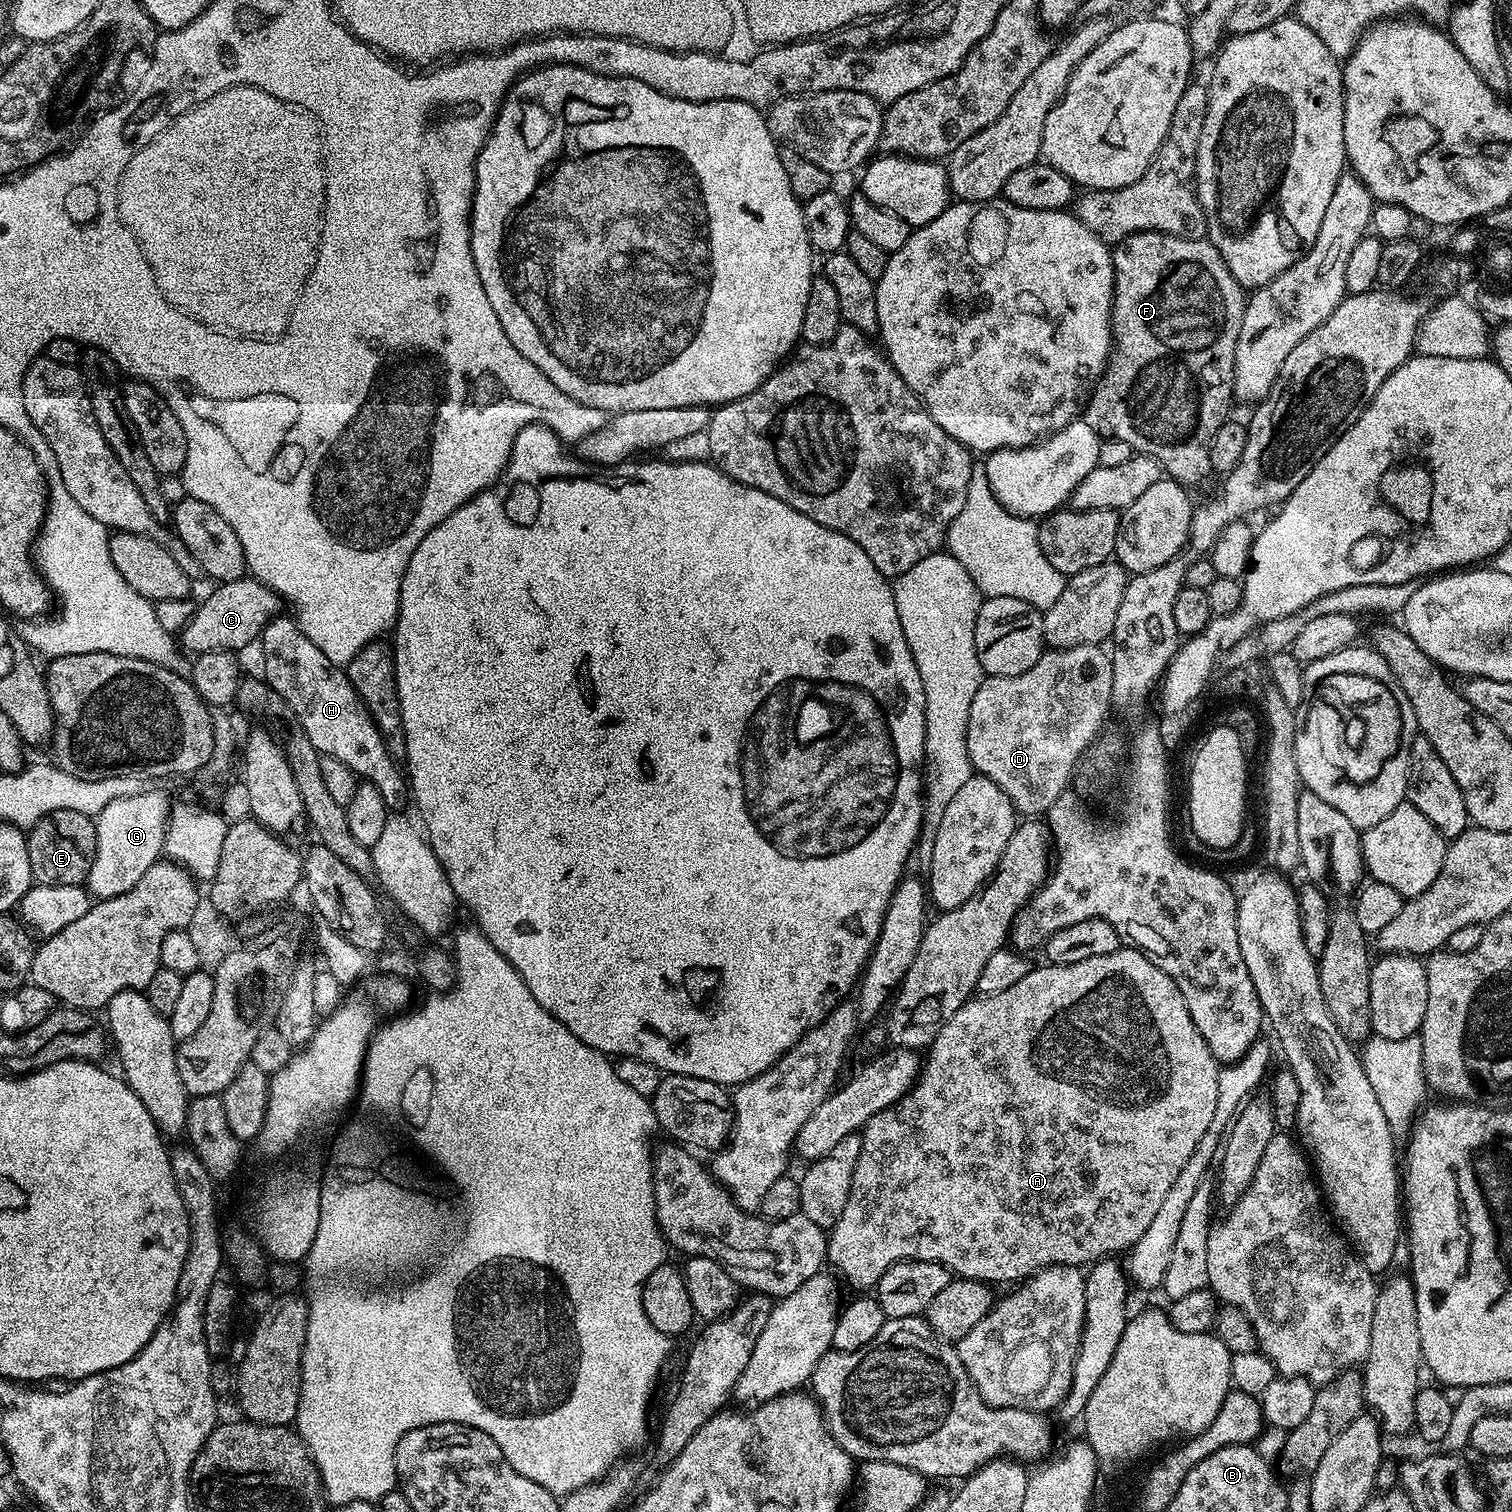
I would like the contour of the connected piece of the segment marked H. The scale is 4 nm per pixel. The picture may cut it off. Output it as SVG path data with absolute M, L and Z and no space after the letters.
M284 615L275 616L260 634L258 649L264 655L262 679L292 707L317 752L338 758L361 781L373 784L390 810L400 810L410 800L405 773L401 765L396 765L397 757L388 752L347 671L331 664L326 654L306 638L295 619Z

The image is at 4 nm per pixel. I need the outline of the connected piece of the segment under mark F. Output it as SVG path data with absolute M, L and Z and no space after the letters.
M1139 232L1128 236L1112 248L1112 265L1116 271L1116 285L1112 299L1112 355L1108 358L1108 366L1103 376L1091 389L1083 409L1082 418L1102 438L1122 438L1122 442L1130 442L1133 453L1141 456L1153 456L1160 463L1161 469L1179 484L1193 486L1200 484L1208 475L1213 475L1211 464L1211 446L1218 430L1229 419L1228 407L1234 404L1234 354L1238 346L1238 334L1242 330L1242 318L1246 303L1245 289L1230 274L1226 262L1218 254L1218 250L1207 238L1203 240L1187 240L1181 236L1171 236L1161 232Z

